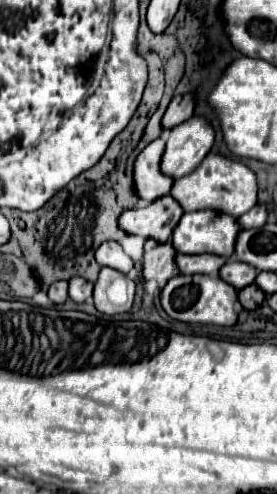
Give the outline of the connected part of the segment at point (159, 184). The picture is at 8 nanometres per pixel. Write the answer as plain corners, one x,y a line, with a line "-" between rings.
162,137
154,139
138,153
134,161
134,193
142,201
152,203
152,199
166,195
172,187
172,179
160,173
160,157
164,153
164,145
166,141

